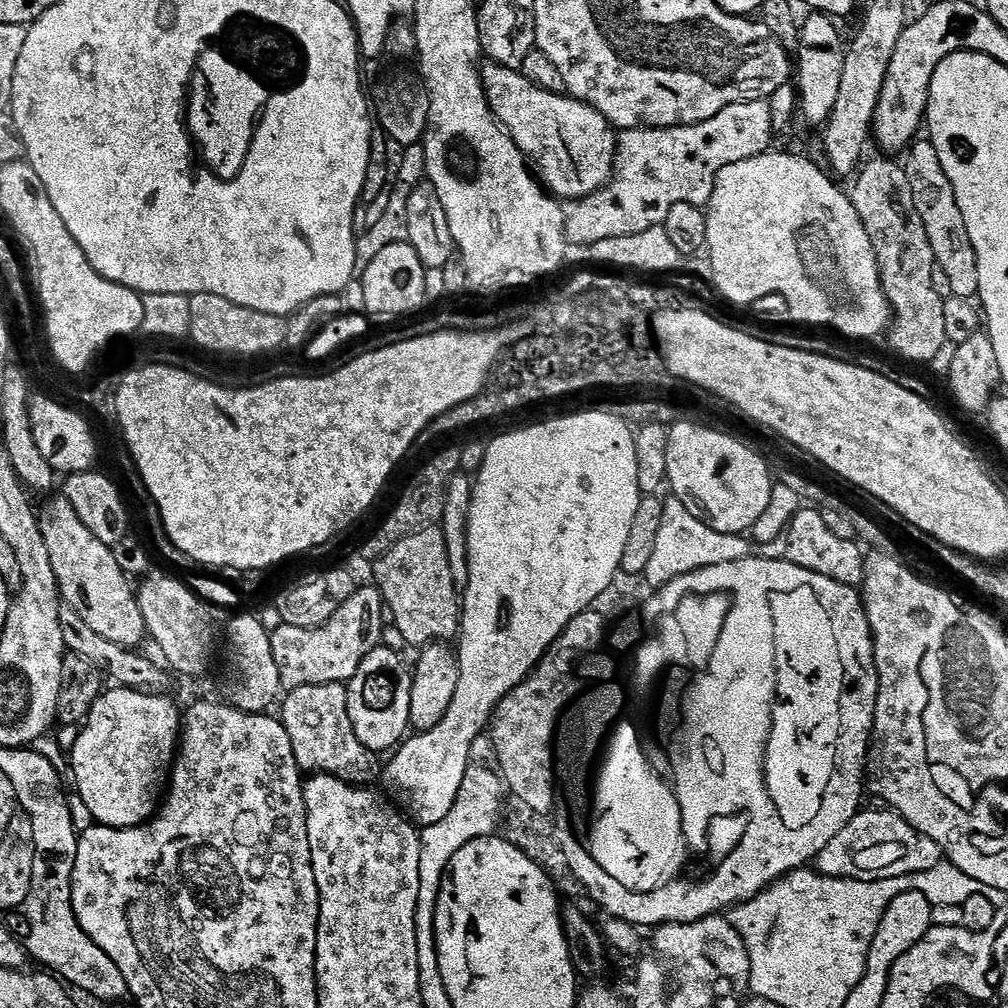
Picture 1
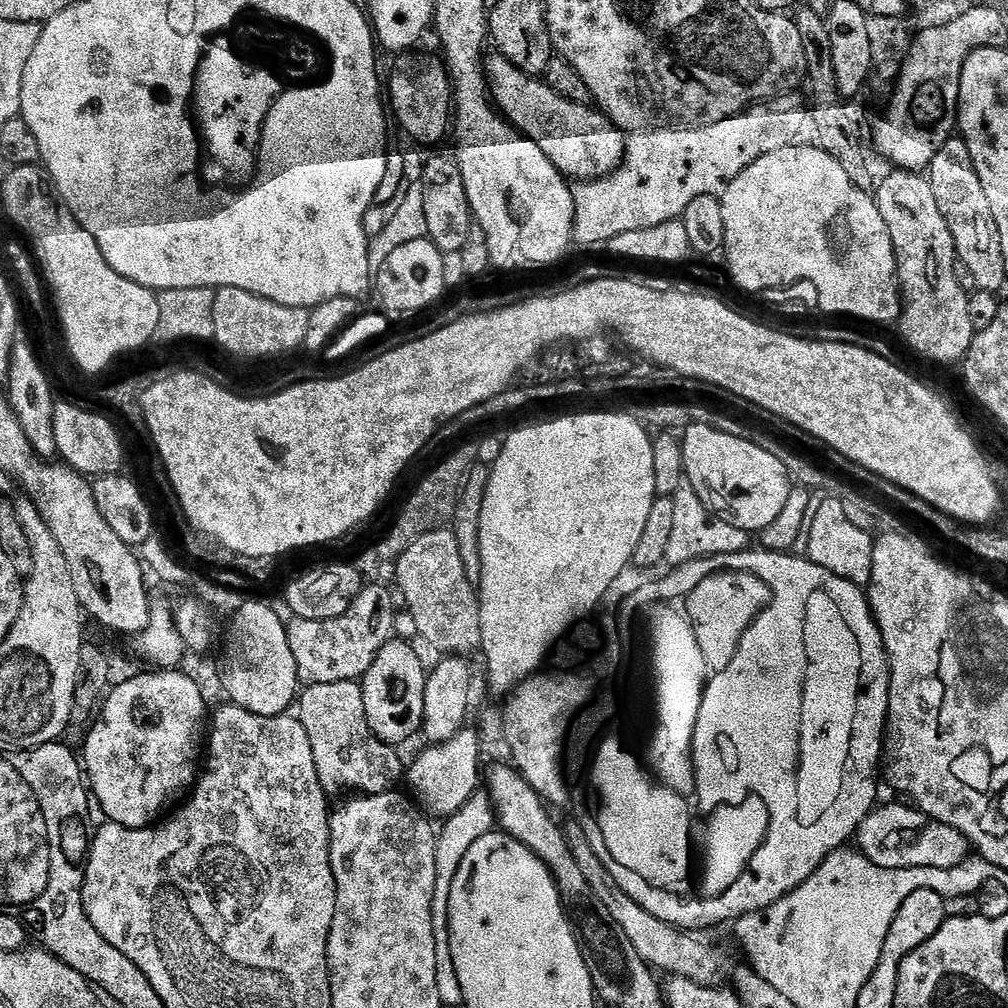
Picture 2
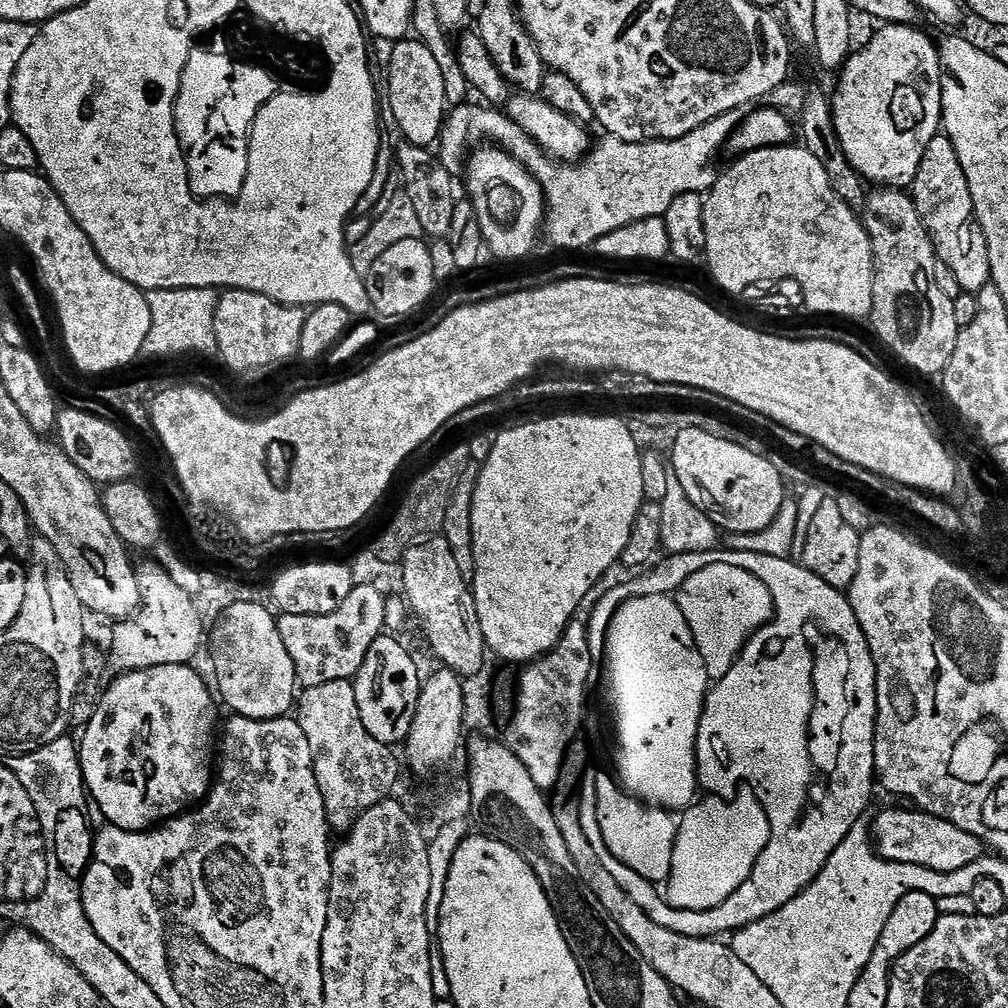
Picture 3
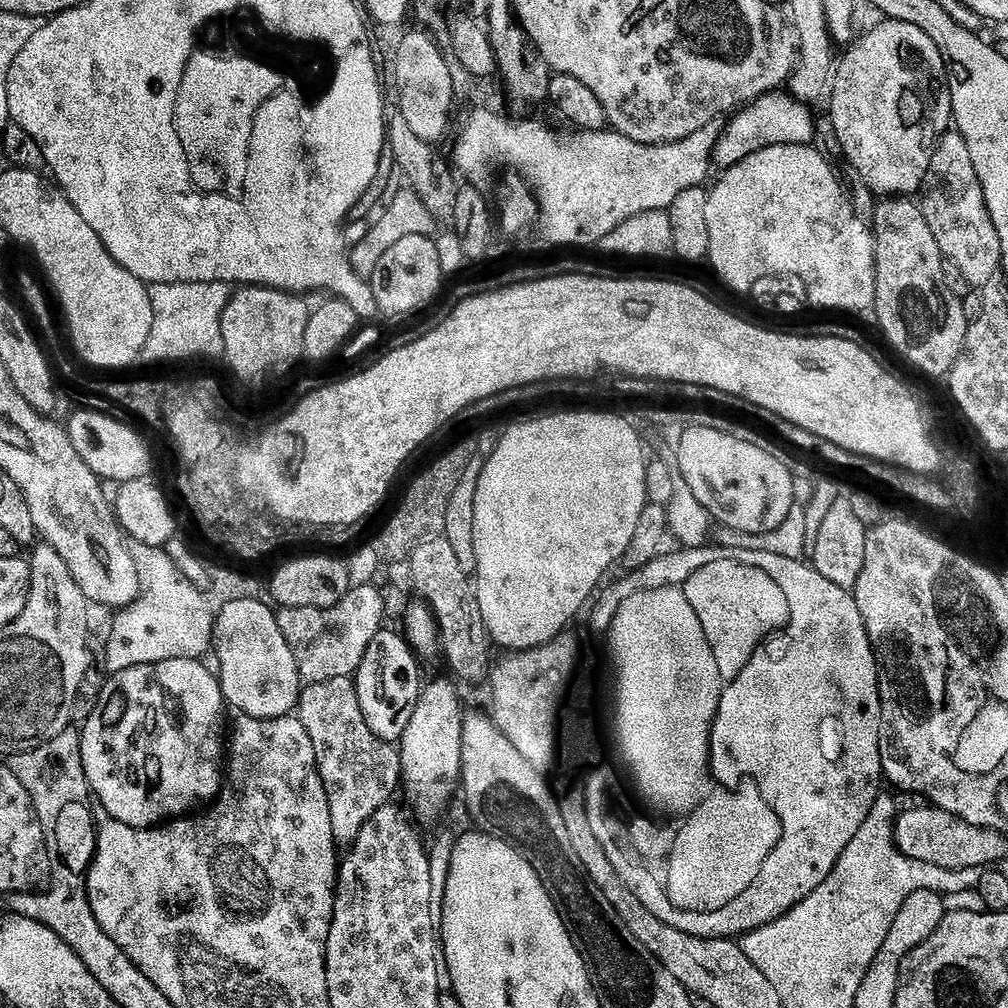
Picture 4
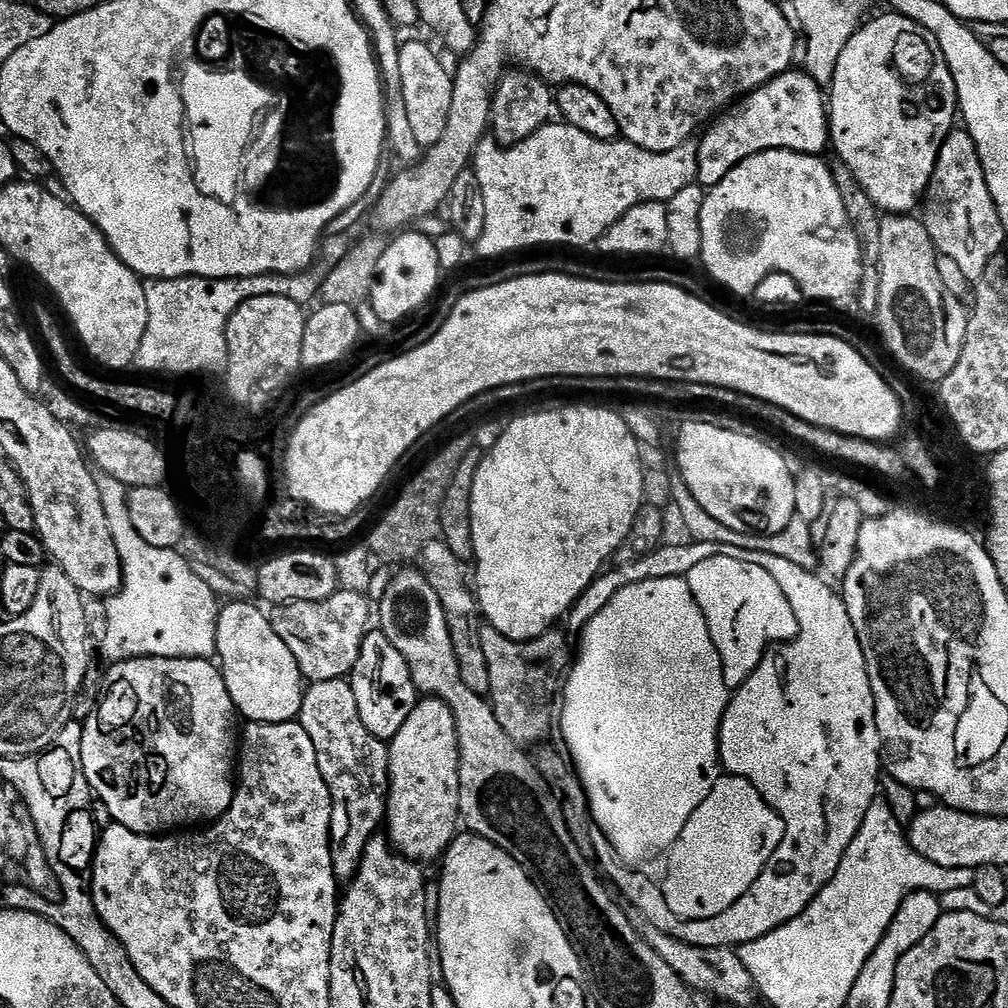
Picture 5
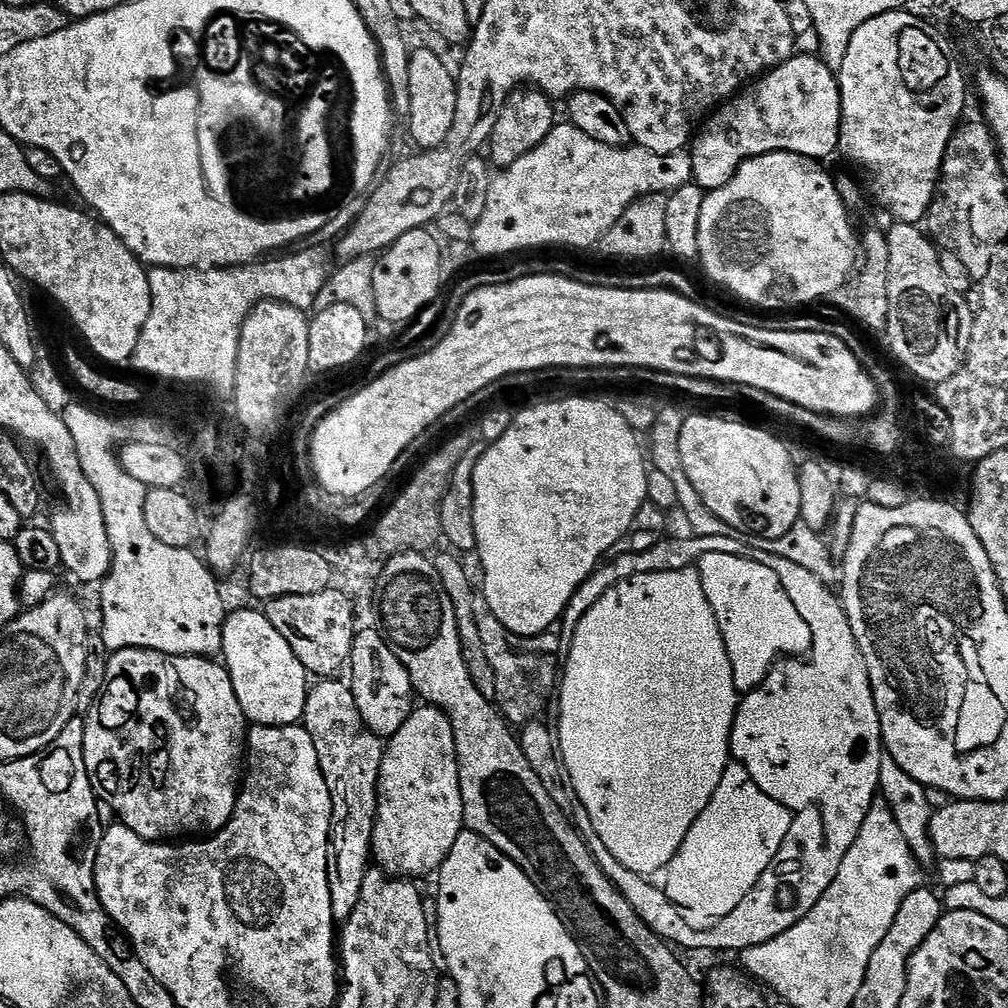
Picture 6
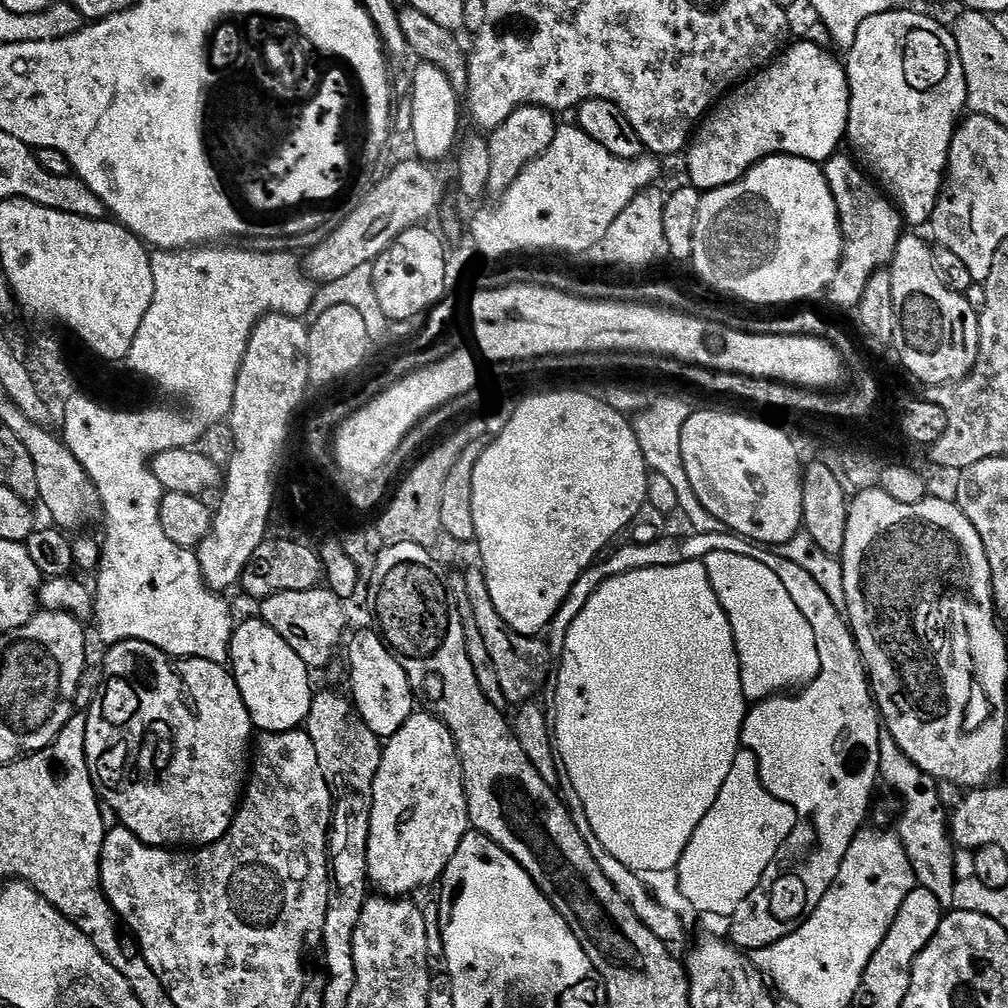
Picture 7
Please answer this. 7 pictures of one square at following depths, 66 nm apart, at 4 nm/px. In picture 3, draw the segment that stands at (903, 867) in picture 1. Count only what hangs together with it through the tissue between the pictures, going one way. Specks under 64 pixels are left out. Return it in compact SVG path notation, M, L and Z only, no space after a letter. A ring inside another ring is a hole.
M900 808L897 812L884 812L874 820L874 843L881 856L885 860L902 862L903 864L913 864L914 866L926 866L930 870L939 872L953 872L962 870L962 866L970 866L971 863L978 862L986 852L984 841L979 840L974 834L954 826L954 822L945 820L942 816L932 816L923 810L911 810Z

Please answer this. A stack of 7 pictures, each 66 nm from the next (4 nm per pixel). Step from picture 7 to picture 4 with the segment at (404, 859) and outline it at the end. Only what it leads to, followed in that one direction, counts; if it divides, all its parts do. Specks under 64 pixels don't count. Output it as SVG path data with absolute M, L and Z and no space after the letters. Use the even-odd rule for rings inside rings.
M436 680L421 687L414 718L410 718L410 726L406 726L403 738L398 741L402 792L408 795L407 807L414 816L416 811L417 821L438 819L461 787L462 730L466 713L456 693L457 685L452 684Z

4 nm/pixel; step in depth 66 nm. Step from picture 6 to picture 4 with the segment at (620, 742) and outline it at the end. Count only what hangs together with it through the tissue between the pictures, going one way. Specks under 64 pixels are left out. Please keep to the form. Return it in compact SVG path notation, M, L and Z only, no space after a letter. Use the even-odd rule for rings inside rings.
M649 586L644 592L634 594L622 602L618 614L612 620L612 627L606 633L606 641L611 645L613 660L618 665L619 679L619 730L623 753L628 764L635 771L636 780L646 794L646 802L657 813L665 812L668 816L683 818L693 812L701 802L712 793L714 777L712 775L712 727L718 714L720 693L726 684L718 674L718 666L714 663L714 650L710 650L710 642L706 642L706 634L702 634L702 622L698 622L698 614L694 614L694 606L686 602L686 594L680 586Z

